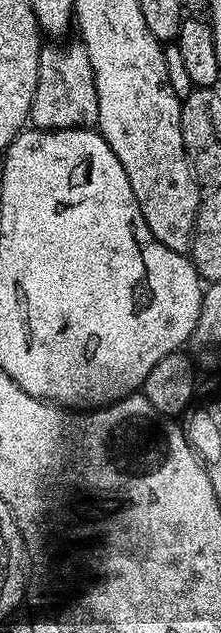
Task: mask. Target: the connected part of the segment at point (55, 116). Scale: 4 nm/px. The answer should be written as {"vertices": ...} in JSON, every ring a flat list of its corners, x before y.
{"vertices":[[59,41,56,47,40,46,39,49,39,68,37,69,37,89,33,93,33,105,31,106,31,117,29,120,32,128,40,131,60,131,61,129,73,129,74,127,90,127,94,128,99,121,97,113,97,85,93,77,93,65,89,65,89,53,83,48,82,42,74,41,75,43,63,43,67,41]]}

